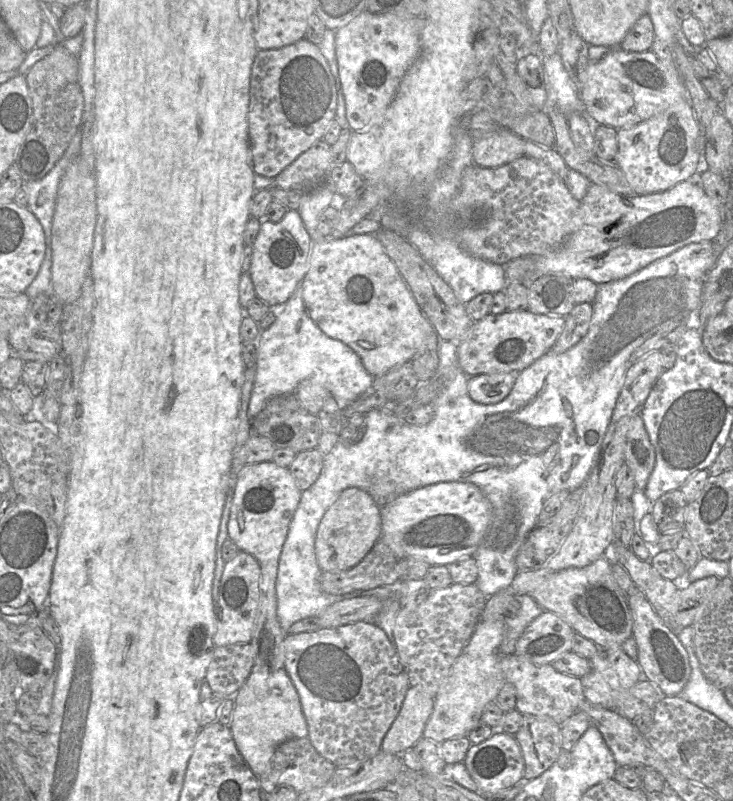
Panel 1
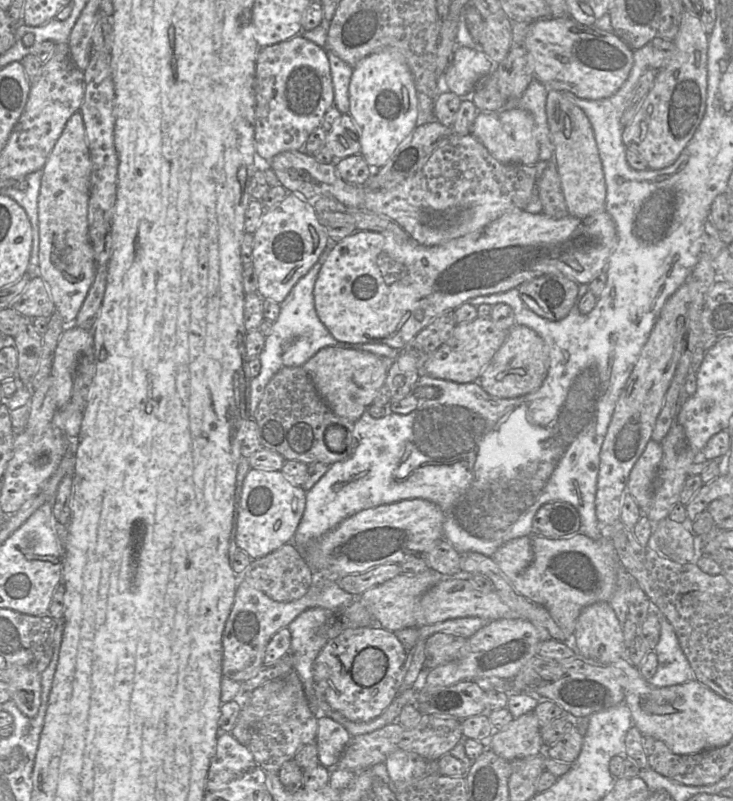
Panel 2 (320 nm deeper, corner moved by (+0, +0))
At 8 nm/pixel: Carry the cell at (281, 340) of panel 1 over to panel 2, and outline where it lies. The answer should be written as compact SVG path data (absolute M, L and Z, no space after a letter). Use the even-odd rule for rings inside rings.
M330 239L329 243L320 255L318 261L292 288L286 299L280 304L280 313L273 322L272 330L265 336L265 346L258 356L261 363L260 373L250 380L250 388L253 390L251 399L253 405L258 405L263 397L265 388L271 378L283 367L302 367L312 356L325 347L339 347L344 349L356 349L371 352L382 358L395 360L400 350L385 344L359 343L351 344L336 340L319 319L314 305L314 287L318 273L333 250L337 241Z

